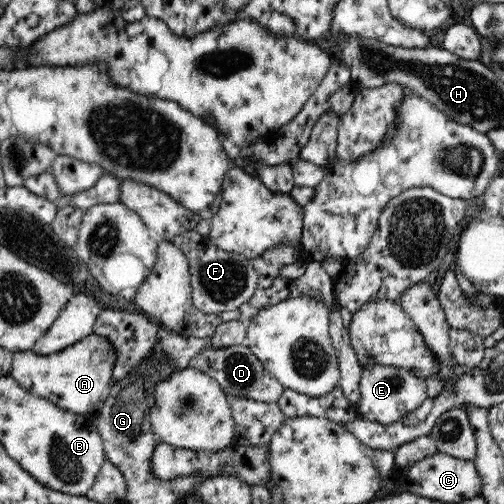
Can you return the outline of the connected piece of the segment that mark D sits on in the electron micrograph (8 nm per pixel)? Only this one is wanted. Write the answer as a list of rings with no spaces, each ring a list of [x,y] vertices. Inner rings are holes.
[[[229,346],[223,349],[201,350],[189,364],[193,369],[210,375],[221,387],[227,396],[257,400],[257,402],[277,403],[283,394],[285,386],[264,368],[260,359],[251,349],[244,346]]]

